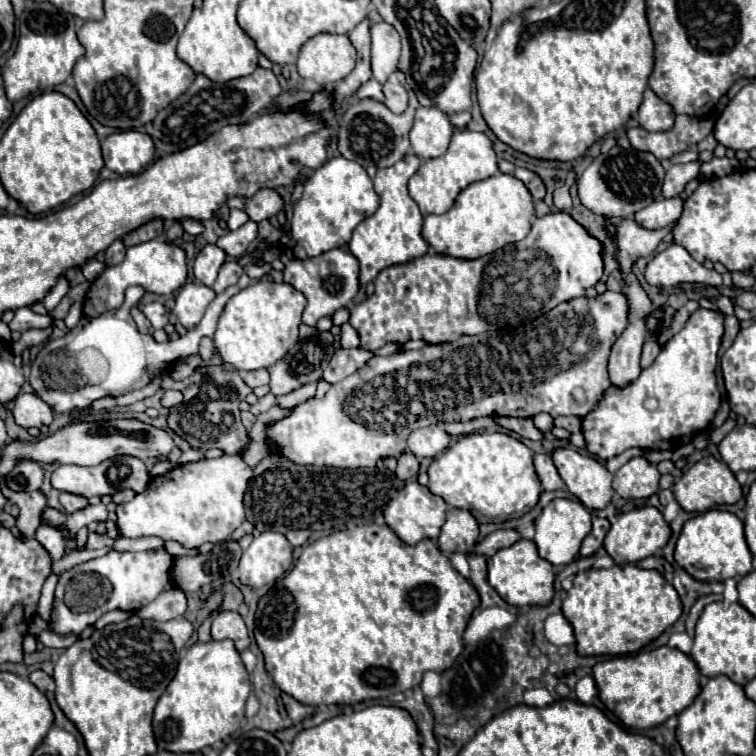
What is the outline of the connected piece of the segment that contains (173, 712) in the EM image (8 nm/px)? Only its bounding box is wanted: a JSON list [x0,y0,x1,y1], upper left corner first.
[154,639,252,753]

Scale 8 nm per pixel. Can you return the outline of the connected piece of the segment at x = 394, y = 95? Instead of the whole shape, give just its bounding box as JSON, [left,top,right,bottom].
[384,79,408,113]

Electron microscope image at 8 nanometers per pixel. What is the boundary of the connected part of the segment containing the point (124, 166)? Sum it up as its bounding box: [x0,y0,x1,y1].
[102,131,154,175]

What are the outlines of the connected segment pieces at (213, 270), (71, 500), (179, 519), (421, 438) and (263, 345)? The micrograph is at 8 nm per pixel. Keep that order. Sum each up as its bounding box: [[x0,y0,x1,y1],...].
[[194,245,226,287],[60,493,88,513],[118,455,252,547],[408,425,450,457],[214,279,306,371]]

